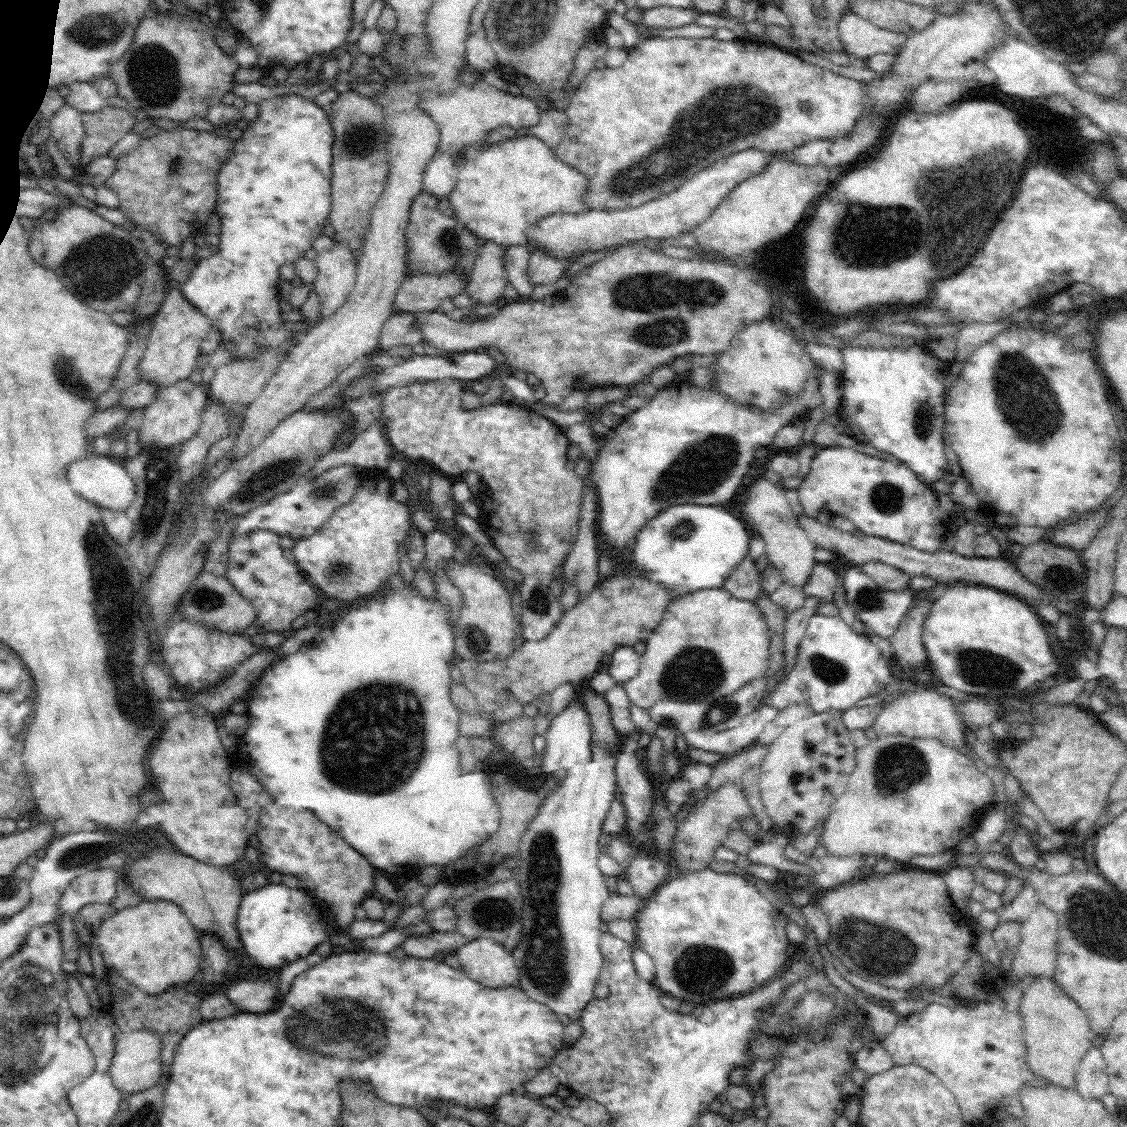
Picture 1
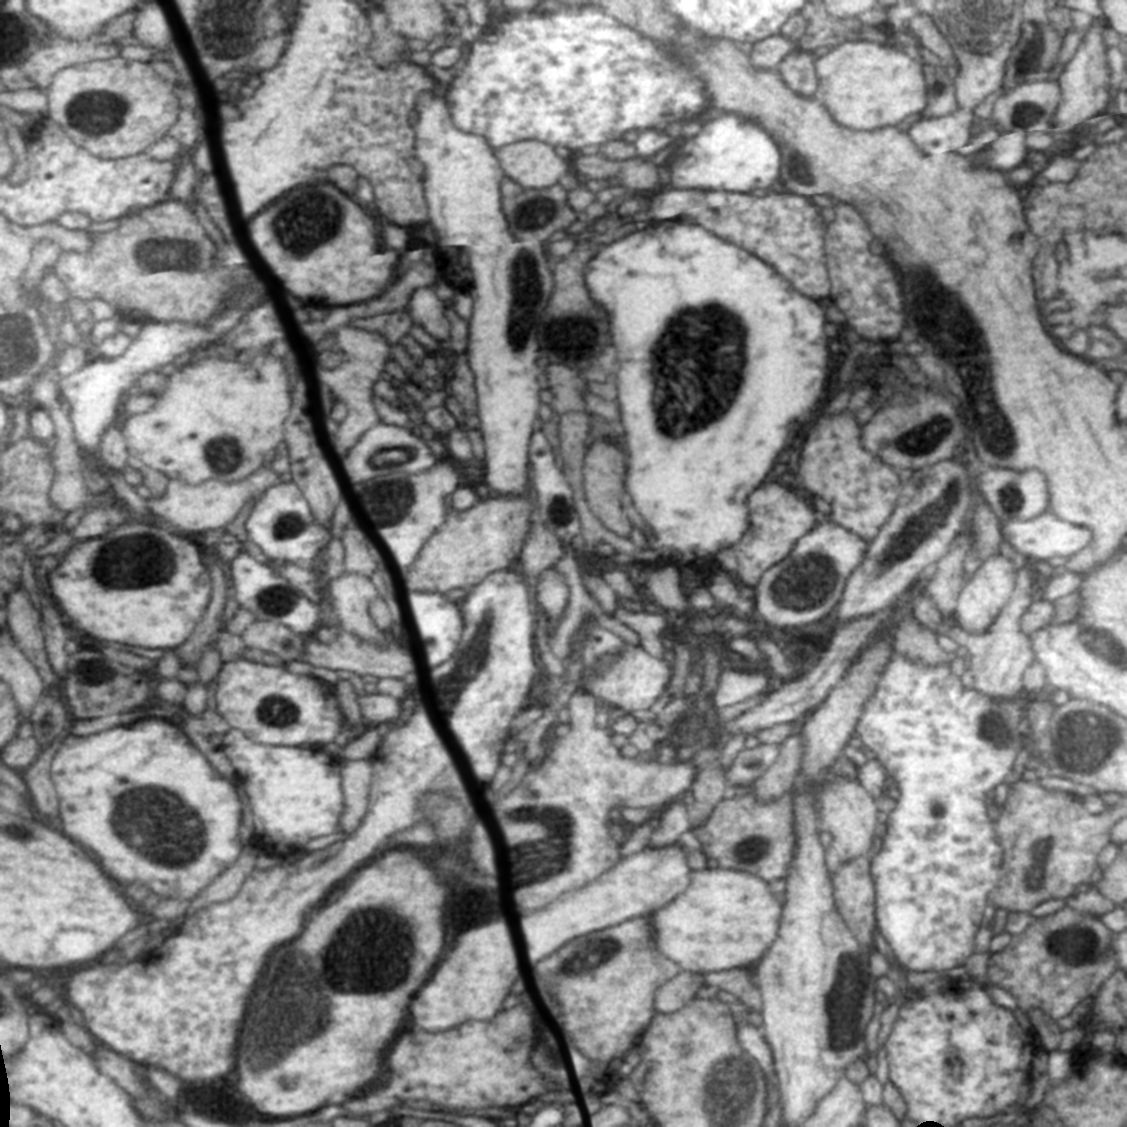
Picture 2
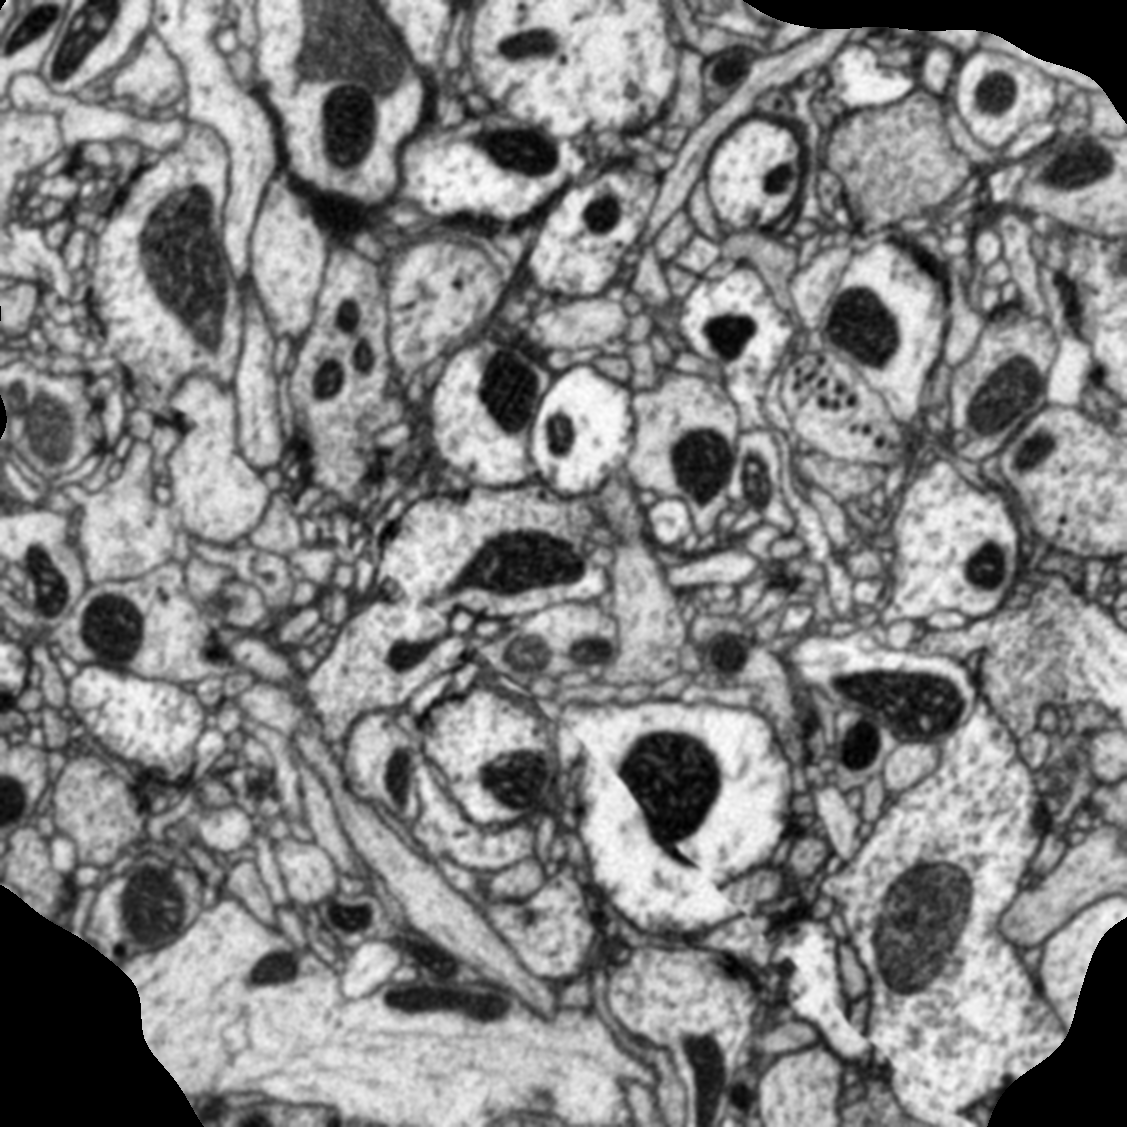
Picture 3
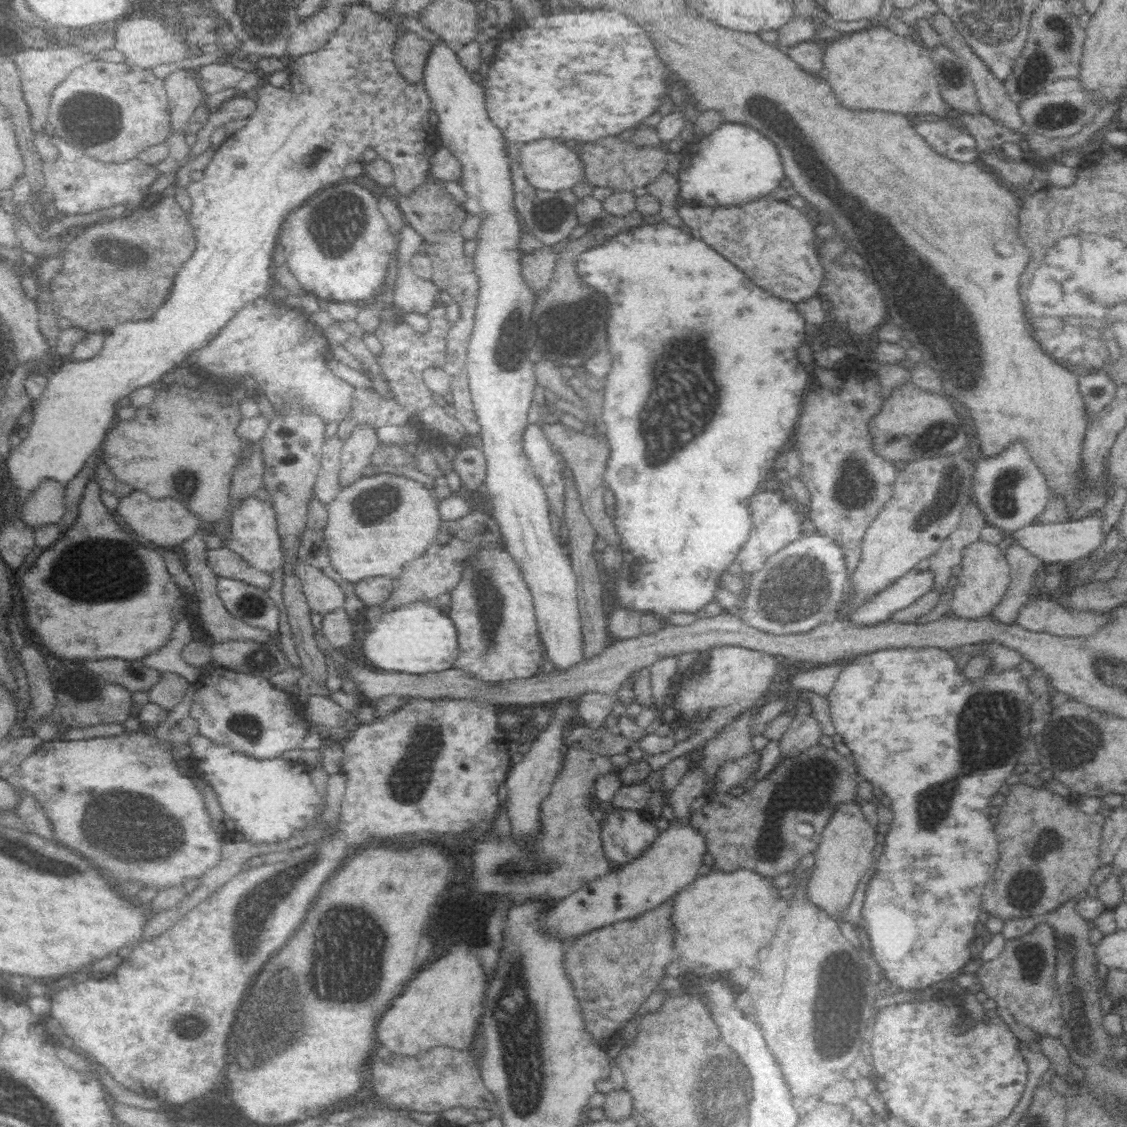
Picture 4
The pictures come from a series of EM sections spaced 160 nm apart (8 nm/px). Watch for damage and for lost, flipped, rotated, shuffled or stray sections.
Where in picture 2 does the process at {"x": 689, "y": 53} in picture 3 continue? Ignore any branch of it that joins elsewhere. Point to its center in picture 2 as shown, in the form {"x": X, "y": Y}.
{"x": 36, "y": 778}

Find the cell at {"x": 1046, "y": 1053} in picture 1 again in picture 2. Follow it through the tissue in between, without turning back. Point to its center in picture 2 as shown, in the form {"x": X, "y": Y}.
{"x": 0, "y": 251}

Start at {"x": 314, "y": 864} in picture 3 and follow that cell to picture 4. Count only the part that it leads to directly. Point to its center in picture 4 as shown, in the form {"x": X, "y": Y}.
{"x": 985, "y": 573}

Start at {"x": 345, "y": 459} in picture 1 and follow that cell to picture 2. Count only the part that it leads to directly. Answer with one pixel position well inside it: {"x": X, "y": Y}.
{"x": 735, "y": 688}

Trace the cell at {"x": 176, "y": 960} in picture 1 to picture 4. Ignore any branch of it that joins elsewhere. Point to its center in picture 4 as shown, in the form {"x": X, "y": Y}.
{"x": 874, "y": 70}

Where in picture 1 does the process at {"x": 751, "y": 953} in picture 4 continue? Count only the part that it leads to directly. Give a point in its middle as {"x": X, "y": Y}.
{"x": 526, "y": 182}

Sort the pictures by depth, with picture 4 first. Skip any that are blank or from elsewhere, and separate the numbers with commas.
4, 2, 1, 3

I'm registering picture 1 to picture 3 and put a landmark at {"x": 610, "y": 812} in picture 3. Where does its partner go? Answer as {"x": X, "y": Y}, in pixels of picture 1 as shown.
{"x": 337, "y": 672}

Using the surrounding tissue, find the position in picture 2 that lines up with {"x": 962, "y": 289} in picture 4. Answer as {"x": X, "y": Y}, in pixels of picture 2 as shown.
{"x": 973, "y": 287}

